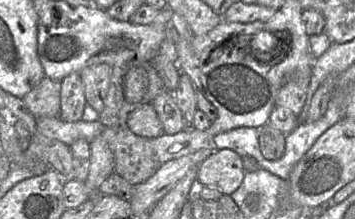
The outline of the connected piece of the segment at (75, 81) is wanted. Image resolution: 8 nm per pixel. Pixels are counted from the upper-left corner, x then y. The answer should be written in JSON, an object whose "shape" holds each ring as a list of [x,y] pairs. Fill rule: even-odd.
{"shape":[[[80,72],[71,73],[60,81],[60,97],[58,117],[65,122],[81,120],[87,103]]]}

